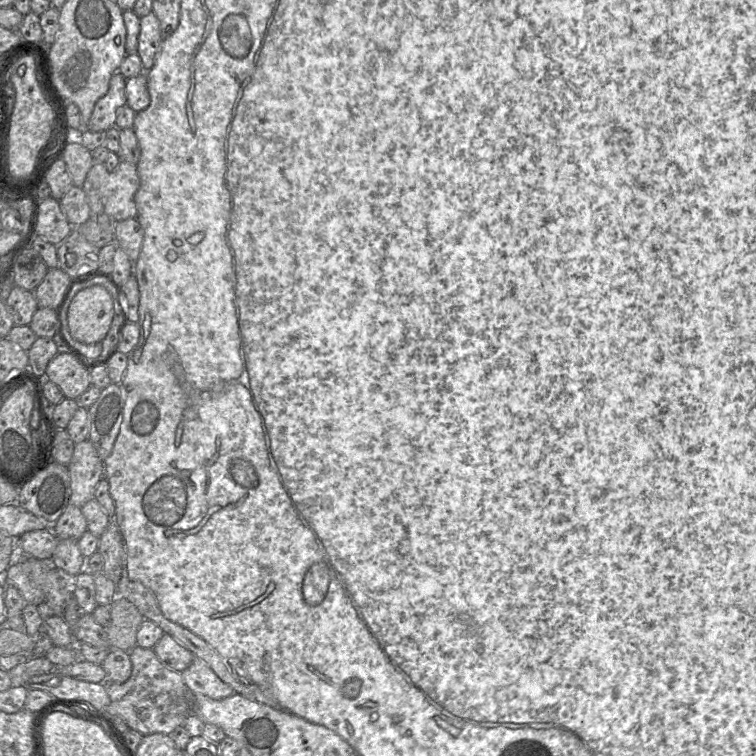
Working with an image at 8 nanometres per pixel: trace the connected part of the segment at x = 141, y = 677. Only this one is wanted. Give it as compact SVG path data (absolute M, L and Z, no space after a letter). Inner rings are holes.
M135 646L129 651L132 664L130 678L124 683L106 681L110 698L107 713L123 718L130 729L143 736L163 733L170 735L193 713L193 694L183 681L181 673L171 670L159 660L153 649Z

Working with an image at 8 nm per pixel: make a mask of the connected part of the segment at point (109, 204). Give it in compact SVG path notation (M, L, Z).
M121 160L118 167L109 172L103 163L93 163L82 186L91 211L91 217L107 214L117 222L137 217L134 196L139 188L139 176L135 164Z

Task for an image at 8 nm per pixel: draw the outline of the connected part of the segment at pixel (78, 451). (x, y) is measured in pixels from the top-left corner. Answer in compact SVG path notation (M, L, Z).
M89 439L75 443L68 471L70 502L81 508L95 498L97 484L104 477L104 461L100 459Z

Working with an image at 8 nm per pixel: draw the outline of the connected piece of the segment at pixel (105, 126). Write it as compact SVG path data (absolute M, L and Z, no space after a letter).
M116 72L110 79L108 92L95 104L86 125L89 131L107 131L115 126L116 111L126 105L126 78Z

